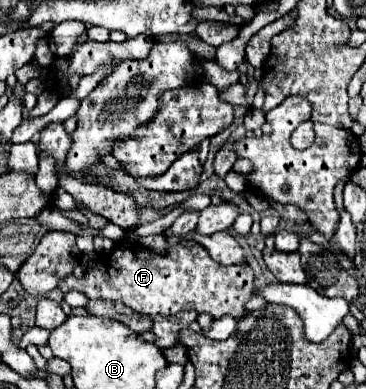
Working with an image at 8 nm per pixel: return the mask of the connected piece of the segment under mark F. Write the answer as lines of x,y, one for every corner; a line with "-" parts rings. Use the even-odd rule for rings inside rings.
117,243
99,263
79,281
73,275
59,283
63,293
77,289
89,299
121,301
141,315
175,315
179,311
209,313
213,319
231,315
241,319
247,315
245,303
253,295
253,269
249,265
221,265
209,257
205,247
193,243
189,247
173,245
167,255
157,255
139,243

